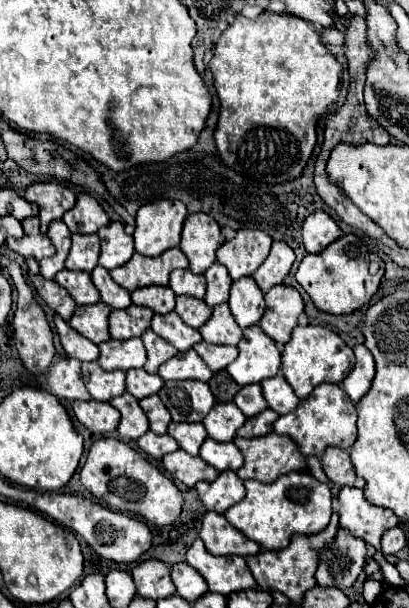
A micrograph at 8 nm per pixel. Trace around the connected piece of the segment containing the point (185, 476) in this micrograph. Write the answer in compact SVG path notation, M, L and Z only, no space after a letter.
M176 450L172 454L166 454L162 458L162 464L166 472L170 472L176 480L192 488L200 480L214 480L220 472L212 468L210 464L204 466L204 460L200 456L190 456L184 450Z

